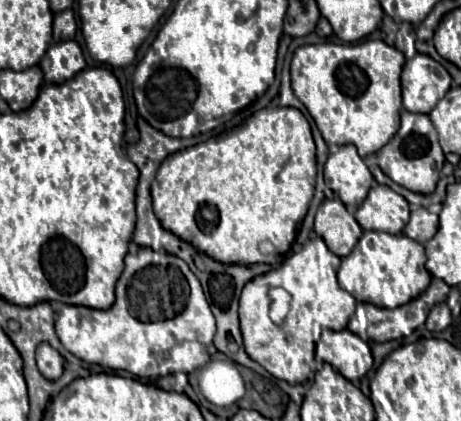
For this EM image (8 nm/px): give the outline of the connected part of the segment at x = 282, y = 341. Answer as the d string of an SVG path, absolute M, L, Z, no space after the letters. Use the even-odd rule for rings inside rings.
M316 232L314 233L316 236L313 236L312 240L308 240L302 246L302 250L290 254L278 268L274 268L268 274L258 276L252 282L248 282L244 286L244 290L242 290L242 296L240 296L240 310L238 310L238 314L240 314L240 330L242 330L242 336L244 336L244 348L246 348L248 356L252 360L256 360L258 364L262 364L274 378L286 380L290 384L304 384L308 380L310 362L314 360L315 356L314 341L319 339L320 332L324 329L344 330L348 320L350 320L350 316L354 314L354 308L356 308L354 296L348 294L344 288L340 288L340 284L336 280L336 274L338 274L338 268L340 268L340 258L336 254L332 254L328 250L328 246L324 244L324 240ZM272 286L284 288L292 298L288 316L286 316L282 326L274 324L272 318L270 318L270 296L268 296L268 290Z

